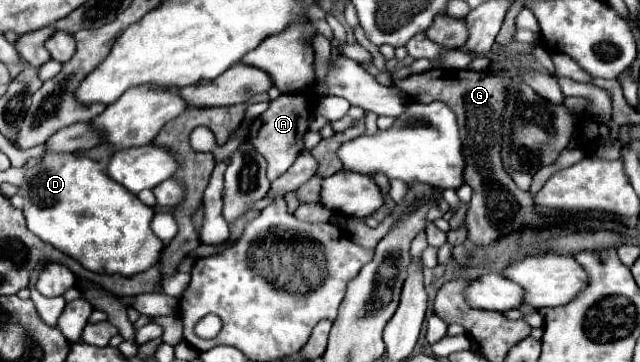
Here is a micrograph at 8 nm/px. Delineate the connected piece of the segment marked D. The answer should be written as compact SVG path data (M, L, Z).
M46 152L38 164L26 170L24 182L20 186L20 196L24 198L24 218L28 230L40 236L44 242L62 250L64 254L78 260L84 268L100 274L122 274L134 276L148 270L160 260L160 250L164 248L150 228L154 218L154 208L146 206L138 196L130 194L124 186L114 182L104 168L84 154L50 154Z

